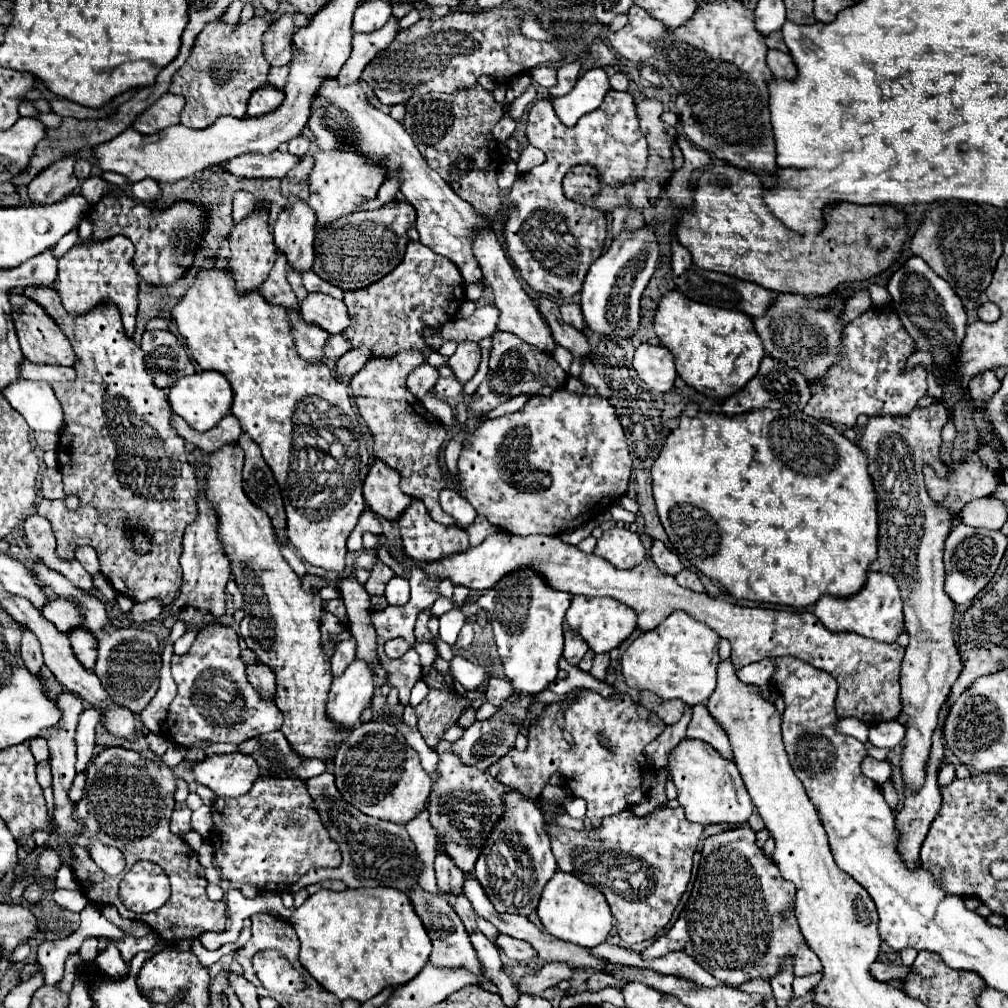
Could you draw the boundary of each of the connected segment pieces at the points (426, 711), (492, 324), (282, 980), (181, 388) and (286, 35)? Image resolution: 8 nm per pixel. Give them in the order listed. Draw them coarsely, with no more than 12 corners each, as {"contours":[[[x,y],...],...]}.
{"contours":[[[424,667],[428,697],[414,707],[418,731],[436,747],[472,705],[456,699],[434,667]],[[478,305],[468,319],[424,331],[438,349],[444,341],[482,341],[496,331],[496,305]],[[276,951],[252,959],[262,985],[272,993],[298,993],[302,975]],[[216,371],[170,387],[168,401],[194,431],[216,427],[232,409],[232,387]],[[280,15],[264,33],[264,57],[272,67],[292,59],[290,37],[308,19]]]}

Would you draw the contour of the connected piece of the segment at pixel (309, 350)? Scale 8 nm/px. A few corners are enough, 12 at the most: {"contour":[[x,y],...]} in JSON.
{"contour":[[300,307],[286,309],[296,351],[322,359],[328,333],[304,323]]}

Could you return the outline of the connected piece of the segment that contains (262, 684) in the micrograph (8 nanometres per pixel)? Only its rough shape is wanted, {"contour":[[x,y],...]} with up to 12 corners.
{"contour":[[248,667],[248,681],[262,699],[276,697],[270,667]]}

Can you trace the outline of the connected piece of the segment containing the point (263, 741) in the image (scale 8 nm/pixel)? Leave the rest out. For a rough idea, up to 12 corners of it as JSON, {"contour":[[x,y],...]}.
{"contour":[[282,731],[238,745],[262,771],[284,775],[304,757]]}

